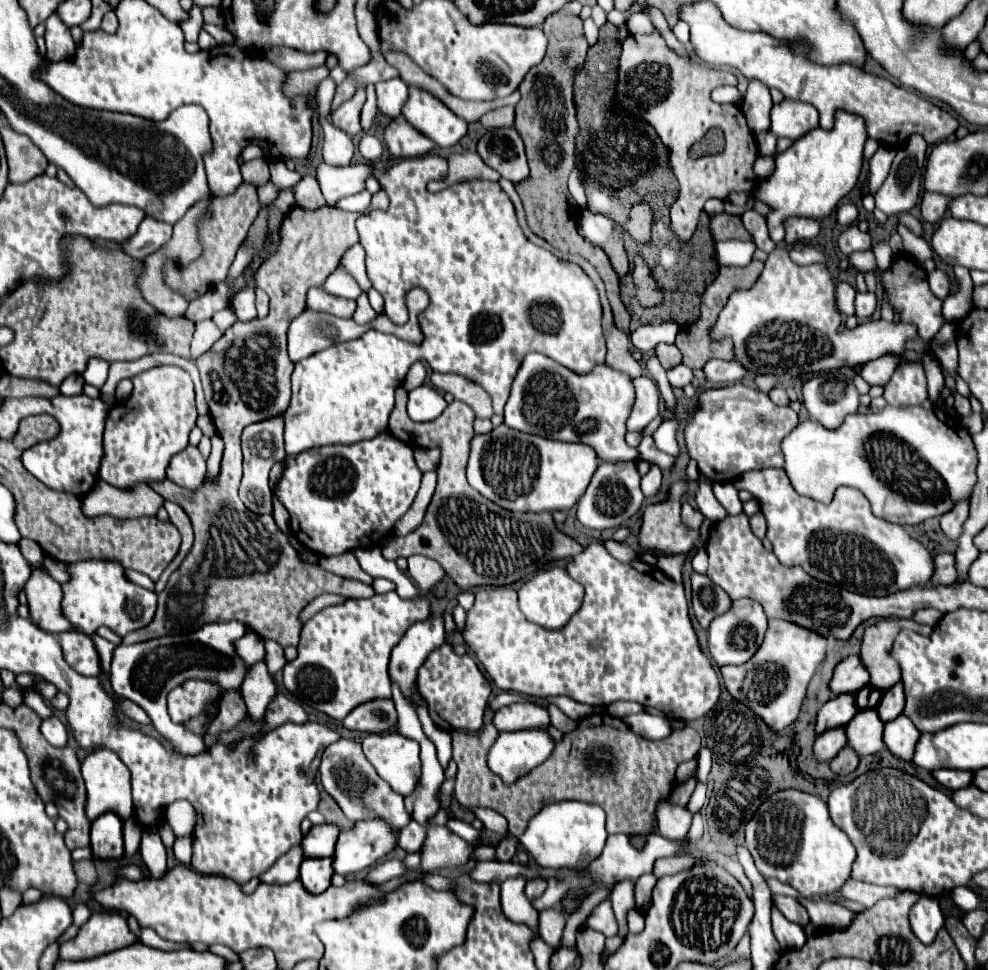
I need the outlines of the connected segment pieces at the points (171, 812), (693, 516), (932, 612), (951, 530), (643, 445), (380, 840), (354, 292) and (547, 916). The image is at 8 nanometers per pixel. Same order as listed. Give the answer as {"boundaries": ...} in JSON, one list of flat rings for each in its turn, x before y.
{"boundaries":[[[174,802,166,810,166,822,170,824,176,838,188,836,194,828,194,822,196,822,194,808,188,802]],[[688,502,682,504,682,522,684,522,690,530,698,530,700,524,702,524,702,520,704,520,704,516,702,516,698,510,694,510]],[[924,608,917,610,912,619,917,623,934,627,942,619,942,616,943,614,934,608]],[[962,498,952,506,952,510,948,510,946,514,940,516,940,526,948,538,958,540,958,536,962,532,962,524,968,518,968,512,970,512,970,498]],[[644,436,642,438,642,442,640,442,640,446,638,446,638,452,640,452,640,460,648,460,648,462,654,462,654,458,658,460,670,460,672,456,668,456,668,454,664,454,662,450,658,450,656,448,656,444,654,444,654,438,652,436]],[[358,822,350,830,340,832,332,858,332,868,336,874,342,876,362,872,382,856,392,852,396,842,396,834,392,834,392,830,384,826,384,822]],[[336,268,328,278,326,282,322,284,322,290,326,290,328,294,332,296,340,296,340,298,350,298,350,300,356,300,362,290,358,288,358,284,354,282,354,278,350,274,346,274,344,270]],[[548,908,548,910,542,910,542,912,540,912,538,934,540,934,540,938,542,938,554,952,560,950,564,924,566,924,566,916,564,916,562,912,558,912,556,908]]]}

